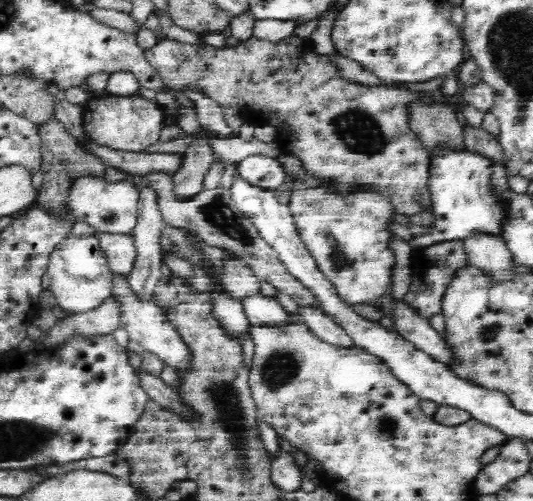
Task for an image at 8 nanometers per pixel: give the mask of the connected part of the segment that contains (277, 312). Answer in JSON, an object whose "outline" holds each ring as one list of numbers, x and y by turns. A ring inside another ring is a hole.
{"outline":[[273,296,247,297,242,301,243,311,252,326,288,329,292,326,290,315]]}

